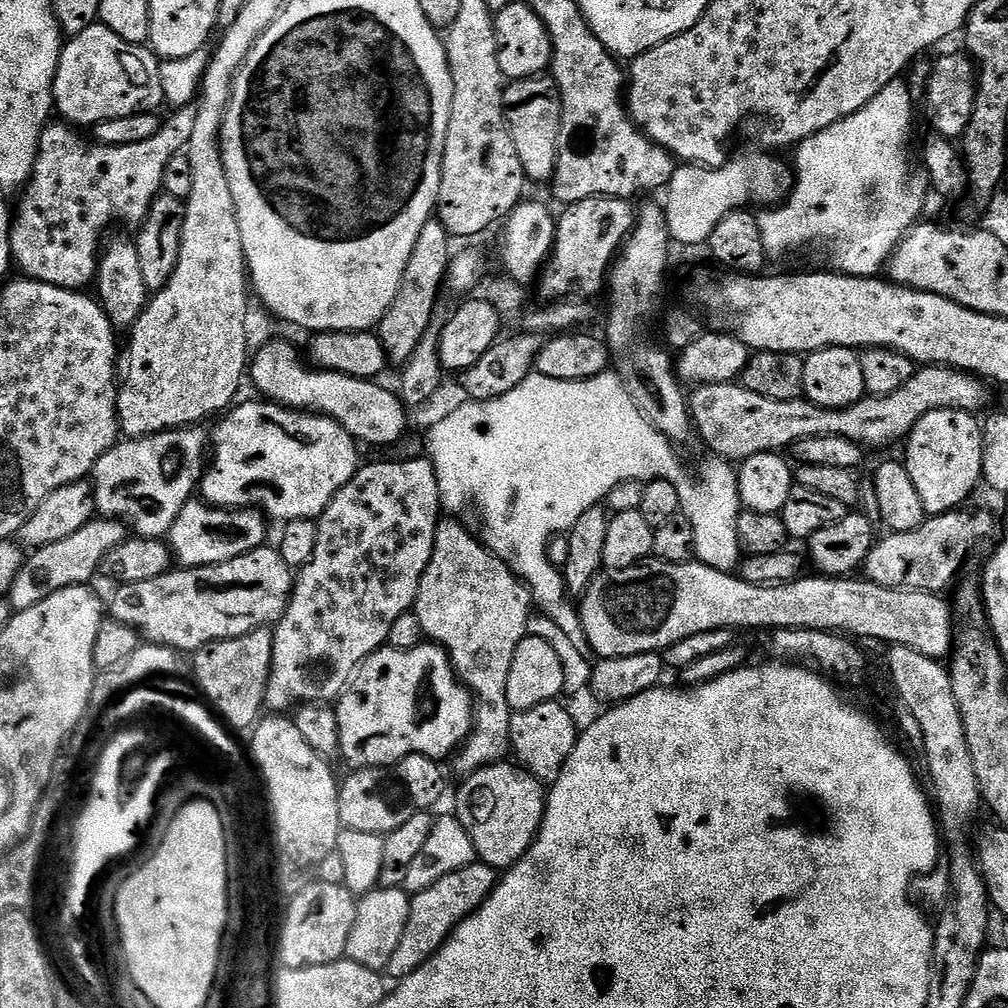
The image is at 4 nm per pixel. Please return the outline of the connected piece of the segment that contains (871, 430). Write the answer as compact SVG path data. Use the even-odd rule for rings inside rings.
M924 366L889 396L865 395L864 399L852 404L849 408L820 408L811 404L808 399L778 402L770 398L762 398L762 394L754 394L746 390L739 383L731 384L702 384L690 396L690 411L692 423L698 436L704 439L713 457L729 462L743 462L759 452L775 452L791 449L797 440L814 438L815 436L841 436L850 442L859 444L865 450L871 448L884 448L895 440L903 441L912 427L928 412L942 410L943 408L960 408L963 412L979 413L979 408L988 404L989 385L983 379L967 372L958 372L955 368L941 368L939 366Z

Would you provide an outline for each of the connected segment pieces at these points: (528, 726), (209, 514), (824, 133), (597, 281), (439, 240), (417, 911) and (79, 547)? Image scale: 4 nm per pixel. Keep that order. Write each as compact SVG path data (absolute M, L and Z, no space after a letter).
M556 700L539 704L530 710L512 713L508 739L511 755L516 755L515 763L525 768L539 784L550 786L562 774L577 739L575 718Z
M193 498L182 506L182 514L174 518L166 543L180 568L214 566L261 547L267 541L267 523L264 513L255 508L214 508L203 499Z
M898 78L894 82L890 82L890 86L886 86L881 92L874 94L874 98L870 98L870 102L866 102L866 106L862 106L862 110L850 114L845 120L839 120L834 126L828 126L826 130L822 130L800 143L795 149L794 183L791 185L782 206L769 207L767 209L769 212L759 213L756 216L758 230L762 230L762 246L766 246L769 257L773 261L782 259L787 252L796 252L799 248L808 248L811 244L820 244L825 258L828 259L827 267L845 276L876 278L885 271L888 261L892 258L892 251L900 245L900 239L923 217L920 215L924 212L924 188L926 192L926 184L921 177L920 181L912 173L912 156L908 153L908 143L912 140L912 103L914 103L912 89L903 79Z
M595 196L569 204L556 221L556 241L539 277L541 301L559 302L573 298L592 298L606 288L610 269L625 240L632 234L638 215L635 207L614 196Z
M435 218L428 220L426 226L422 226L422 234L418 234L418 242L414 242L414 254L410 254L410 262L406 262L398 294L378 325L380 341L393 365L407 364L414 350L418 350L422 338L433 327L432 315L435 314L436 303L440 300L440 287L445 287L448 267L452 264L452 244L453 237L449 236L447 230Z
M475 863L456 870L454 874L446 874L446 878L434 882L426 890L415 893L410 902L410 918L406 918L406 930L402 934L402 942L398 942L398 950L390 957L386 969L393 981L399 982L414 974L418 966L422 966L451 936L467 916L477 912L486 902L489 894L496 889L498 883L497 869L489 864Z
M94 518L82 526L82 530L70 534L70 538L62 538L62 542L50 542L50 546L35 549L25 559L6 594L13 613L30 610L30 606L46 602L46 598L50 598L50 594L58 594L58 590L79 584L87 585L88 579L99 573L102 558L106 558L106 554L110 554L125 538L126 528L121 521Z

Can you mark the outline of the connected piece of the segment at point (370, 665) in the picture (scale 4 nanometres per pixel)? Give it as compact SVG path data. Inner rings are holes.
M425 642L418 645L414 650L398 650L397 648L382 647L377 652L371 652L368 659L360 665L353 681L348 685L343 696L340 697L335 705L336 717L338 718L338 730L340 731L340 756L346 763L352 764L353 769L374 768L384 770L384 767L395 766L400 763L402 758L410 754L426 754L430 758L443 761L444 756L451 757L459 749L460 745L468 739L472 732L474 723L474 697L463 684L460 683L460 677L456 674L456 669L452 666L452 658L448 655L445 648L438 644Z

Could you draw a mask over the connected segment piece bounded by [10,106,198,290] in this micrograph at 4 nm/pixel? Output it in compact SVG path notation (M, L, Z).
M194 106L187 108L177 108L171 113L169 120L165 119L160 125L160 129L152 135L146 142L134 142L130 146L106 146L105 144L93 143L92 148L88 148L88 144L79 136L77 129L67 122L52 122L44 129L40 136L40 145L38 146L38 154L36 155L36 165L32 171L32 177L28 179L28 183L24 185L24 191L19 197L20 205L15 205L14 215L11 217L12 233L10 234L10 246L12 247L12 264L20 267L25 277L30 280L41 280L47 284L53 284L59 288L71 288L73 290L84 290L96 279L96 266L100 259L102 251L102 243L100 239L104 236L104 231L111 224L136 224L143 225L148 219L148 212L152 208L157 196L164 192L164 175L166 174L166 166L170 166L170 162L175 156L181 155L187 149L190 142L190 134L194 131L194 122L198 118L198 110Z

